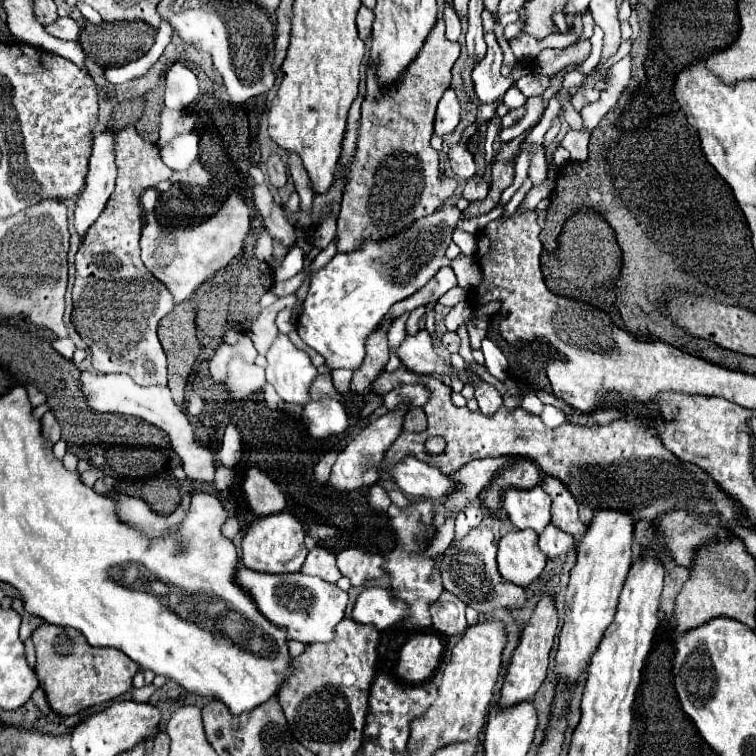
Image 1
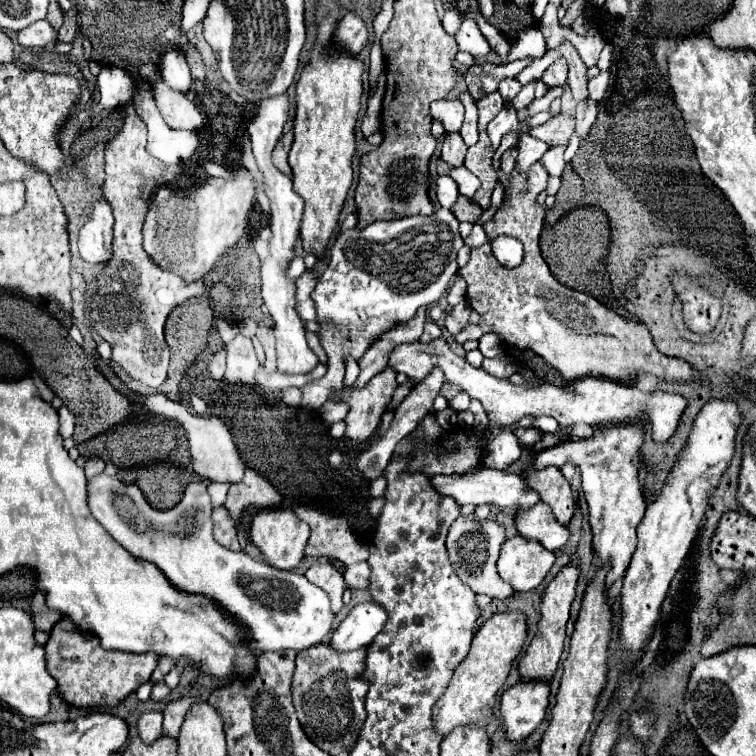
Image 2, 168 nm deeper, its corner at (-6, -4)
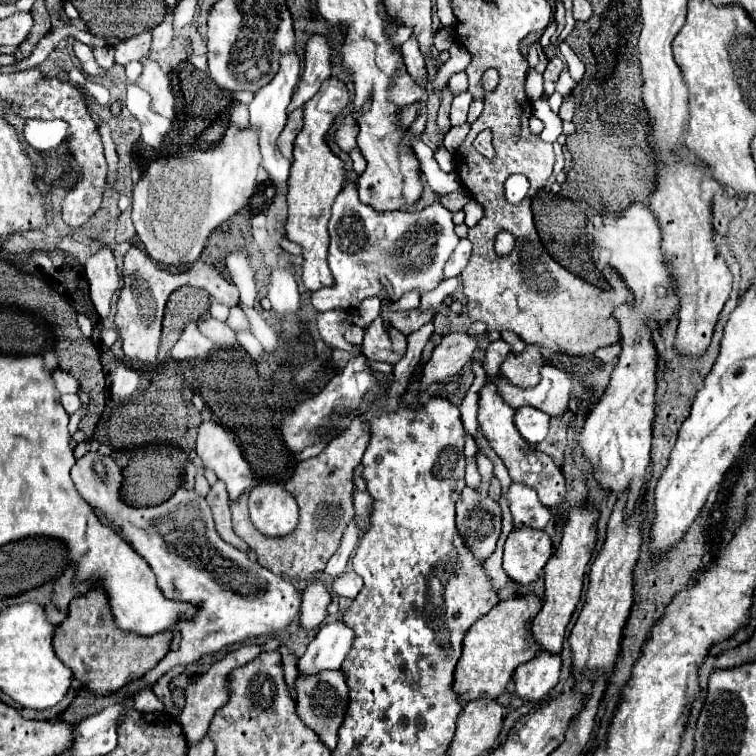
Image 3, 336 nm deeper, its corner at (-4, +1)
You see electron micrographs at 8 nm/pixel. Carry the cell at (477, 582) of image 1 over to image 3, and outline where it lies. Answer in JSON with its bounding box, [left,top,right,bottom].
[456,487,502,563]

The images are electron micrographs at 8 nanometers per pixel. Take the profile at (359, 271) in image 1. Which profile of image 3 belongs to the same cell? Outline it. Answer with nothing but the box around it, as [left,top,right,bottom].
[312,183,460,311]

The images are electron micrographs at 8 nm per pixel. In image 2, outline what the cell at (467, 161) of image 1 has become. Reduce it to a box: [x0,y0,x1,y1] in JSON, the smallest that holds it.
[440,132,468,166]

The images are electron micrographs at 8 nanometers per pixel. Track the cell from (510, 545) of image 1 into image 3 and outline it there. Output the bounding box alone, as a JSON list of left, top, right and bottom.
[502,529,552,585]

